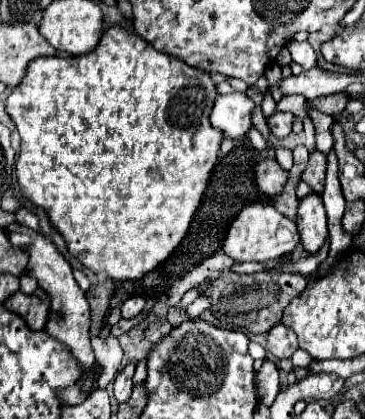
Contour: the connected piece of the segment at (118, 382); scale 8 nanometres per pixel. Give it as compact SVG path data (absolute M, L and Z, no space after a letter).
M134 363L126 365L114 379L114 397L118 403L124 403L130 399L132 393L132 375L134 375Z

